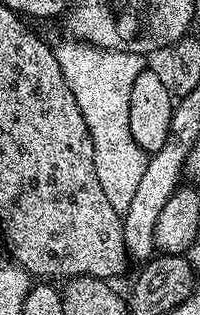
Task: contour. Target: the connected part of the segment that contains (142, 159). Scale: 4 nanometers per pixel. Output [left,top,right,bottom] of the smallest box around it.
[54,41,149,217]

